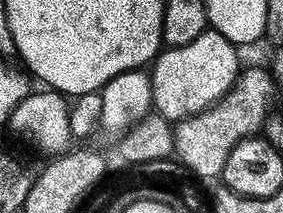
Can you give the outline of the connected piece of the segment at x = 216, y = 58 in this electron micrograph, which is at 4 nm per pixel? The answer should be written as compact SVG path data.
M211 28L204 30L201 36L189 44L167 47L158 53L150 66L152 79L152 105L155 113L161 114L171 124L183 122L185 118L201 114L207 106L219 102L230 87L236 82L236 75L242 69L242 61L238 58L239 49L226 36Z

